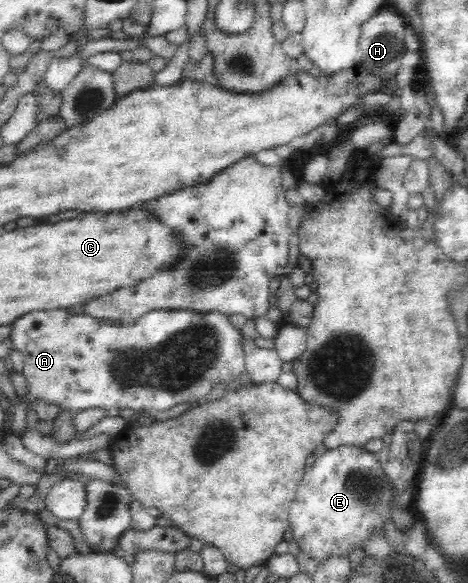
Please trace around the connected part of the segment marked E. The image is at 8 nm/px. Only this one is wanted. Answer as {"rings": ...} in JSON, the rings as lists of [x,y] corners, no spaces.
{"rings":[[[362,446],[327,448],[304,472],[290,508],[290,528],[298,546],[319,561],[327,554],[347,554],[351,544],[359,540],[365,541],[369,530],[382,528],[385,516],[390,517],[390,505],[394,502],[393,491],[385,485],[383,465],[374,453]]]}

